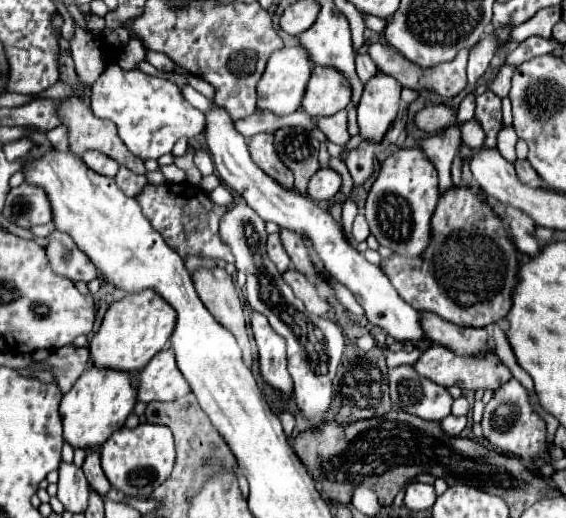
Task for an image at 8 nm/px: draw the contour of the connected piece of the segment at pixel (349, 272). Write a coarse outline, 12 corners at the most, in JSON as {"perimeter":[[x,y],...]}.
{"perimeter":[[215,106],[205,138],[217,174],[263,220],[309,236],[371,324],[427,338],[385,272],[297,190],[253,164]]}

